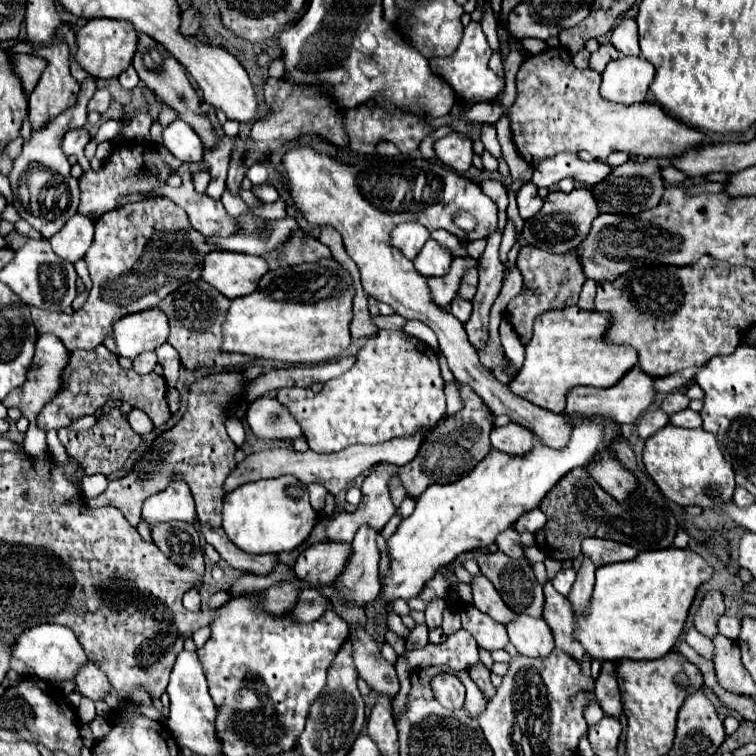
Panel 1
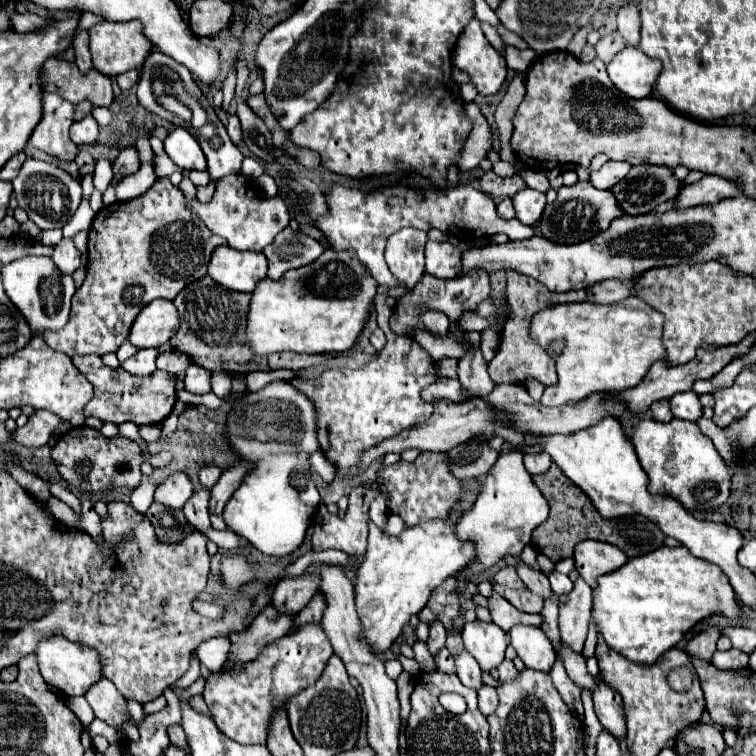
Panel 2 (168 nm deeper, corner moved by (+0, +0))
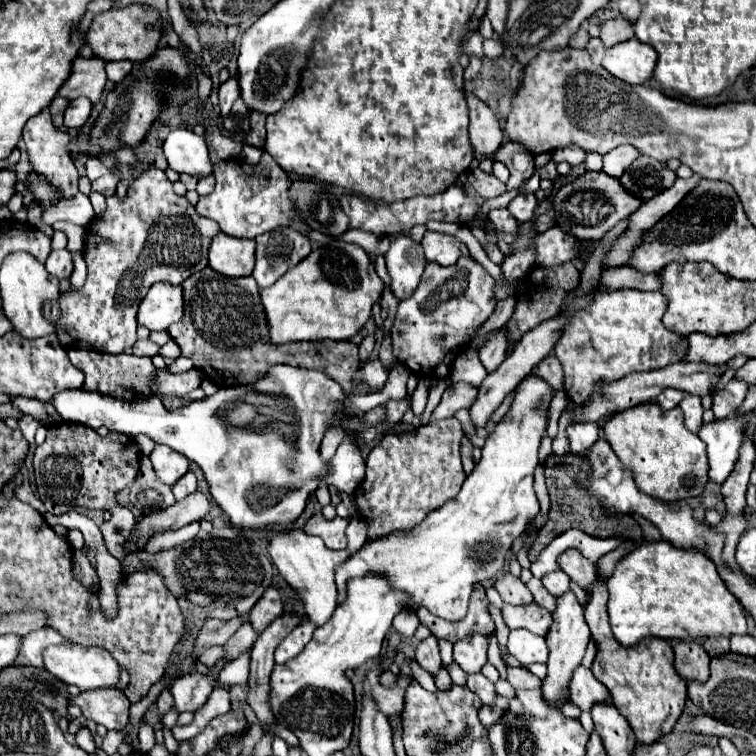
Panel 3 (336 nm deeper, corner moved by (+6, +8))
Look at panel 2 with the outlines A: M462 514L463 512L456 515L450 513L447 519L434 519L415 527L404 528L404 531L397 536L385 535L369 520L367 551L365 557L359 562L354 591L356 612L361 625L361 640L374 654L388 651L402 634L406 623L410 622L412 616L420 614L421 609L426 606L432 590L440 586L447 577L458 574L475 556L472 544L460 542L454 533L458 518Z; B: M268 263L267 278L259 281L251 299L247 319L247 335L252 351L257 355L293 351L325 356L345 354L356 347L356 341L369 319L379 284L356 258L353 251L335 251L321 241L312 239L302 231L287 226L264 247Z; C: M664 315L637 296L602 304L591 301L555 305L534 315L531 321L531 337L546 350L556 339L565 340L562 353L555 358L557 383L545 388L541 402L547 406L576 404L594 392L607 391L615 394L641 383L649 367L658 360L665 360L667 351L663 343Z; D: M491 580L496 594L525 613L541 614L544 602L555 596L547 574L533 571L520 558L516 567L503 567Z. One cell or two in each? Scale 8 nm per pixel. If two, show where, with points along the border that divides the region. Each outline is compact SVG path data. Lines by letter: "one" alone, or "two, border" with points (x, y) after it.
A: one
B: two, border (325, 246), (322, 253), (314, 261), (288, 270), (279, 279), (266, 278)
C: one
D: two, border (515, 567), (517, 575), (524, 584), (545, 601)

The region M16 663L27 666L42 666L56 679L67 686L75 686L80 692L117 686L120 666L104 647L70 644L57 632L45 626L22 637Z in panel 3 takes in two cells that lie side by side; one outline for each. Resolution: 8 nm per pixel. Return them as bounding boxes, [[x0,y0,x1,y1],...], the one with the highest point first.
[[15,626,66,666],[43,643,120,692]]

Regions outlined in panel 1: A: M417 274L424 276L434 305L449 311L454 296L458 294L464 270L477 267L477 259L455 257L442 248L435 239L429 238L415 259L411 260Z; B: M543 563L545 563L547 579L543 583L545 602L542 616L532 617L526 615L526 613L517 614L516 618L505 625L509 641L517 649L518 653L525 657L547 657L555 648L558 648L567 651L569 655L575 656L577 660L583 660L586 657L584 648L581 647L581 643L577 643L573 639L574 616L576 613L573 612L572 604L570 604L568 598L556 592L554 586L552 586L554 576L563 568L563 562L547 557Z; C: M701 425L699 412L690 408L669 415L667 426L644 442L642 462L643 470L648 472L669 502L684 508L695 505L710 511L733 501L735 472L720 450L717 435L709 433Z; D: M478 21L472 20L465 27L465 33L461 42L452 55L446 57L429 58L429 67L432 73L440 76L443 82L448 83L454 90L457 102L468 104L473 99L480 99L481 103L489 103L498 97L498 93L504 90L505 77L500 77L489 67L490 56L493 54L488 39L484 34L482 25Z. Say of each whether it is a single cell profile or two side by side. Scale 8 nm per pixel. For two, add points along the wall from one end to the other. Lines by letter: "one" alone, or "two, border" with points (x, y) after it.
A: two, border (453, 258), (446, 274), (442, 276), (429, 276), (426, 279)
B: two, border (541, 616), (551, 631), (555, 647)
C: two, border (668, 424), (681, 427), (700, 427)
D: one

